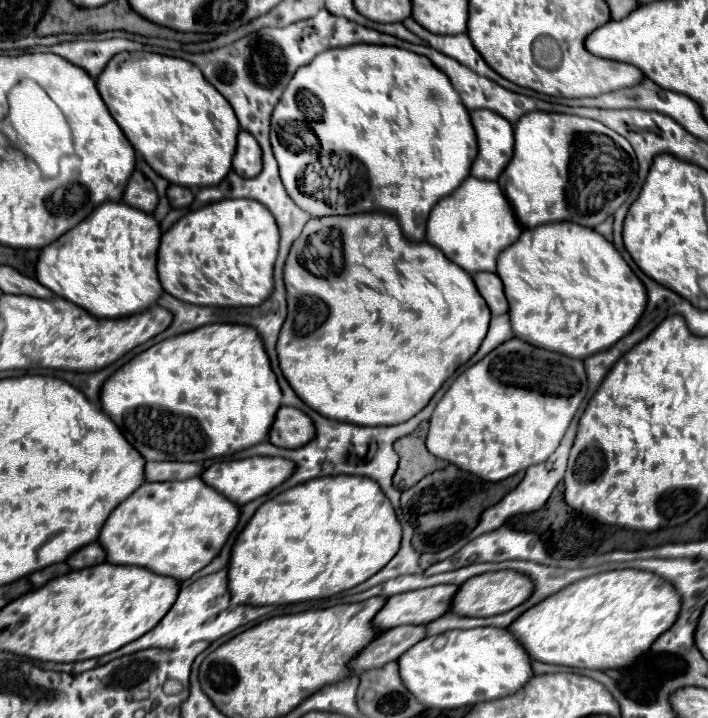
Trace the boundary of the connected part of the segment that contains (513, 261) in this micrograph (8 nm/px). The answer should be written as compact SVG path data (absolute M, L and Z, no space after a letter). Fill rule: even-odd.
M572 222L542 224L540 228L524 230L516 244L508 246L498 260L498 276L504 282L504 292L510 302L510 320L514 336L550 352L576 356L580 360L608 350L624 338L640 320L646 308L646 288L620 256L620 252L596 230Z

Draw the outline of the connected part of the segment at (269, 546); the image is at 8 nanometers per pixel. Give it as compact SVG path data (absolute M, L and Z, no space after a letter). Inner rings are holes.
M322 476L264 502L238 534L228 562L228 590L236 604L294 604L354 588L388 564L400 548L400 522L380 486L366 476Z

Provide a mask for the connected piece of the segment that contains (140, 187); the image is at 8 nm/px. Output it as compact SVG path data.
M134 172L126 186L122 202L126 202L128 206L134 206L134 208L140 208L142 212L152 214L158 204L158 194L156 194L154 184L144 174Z

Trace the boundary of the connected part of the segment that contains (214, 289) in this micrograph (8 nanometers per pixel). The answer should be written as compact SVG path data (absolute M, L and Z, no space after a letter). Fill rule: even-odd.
M220 200L182 216L162 234L158 250L158 278L162 288L178 300L198 306L260 306L274 290L272 270L278 254L278 226L274 216L256 200Z

